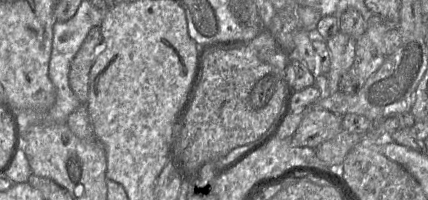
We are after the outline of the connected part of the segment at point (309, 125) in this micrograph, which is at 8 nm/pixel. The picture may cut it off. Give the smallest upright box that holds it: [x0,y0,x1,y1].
[292,109,343,149]

